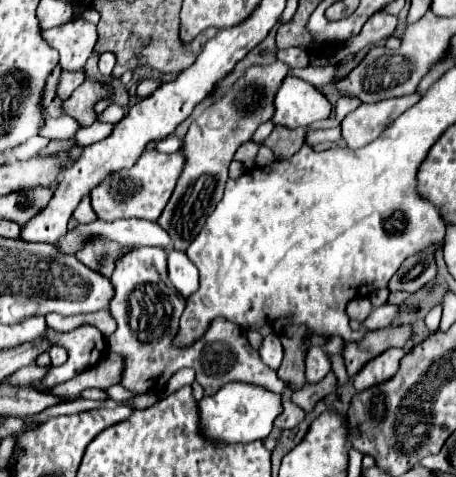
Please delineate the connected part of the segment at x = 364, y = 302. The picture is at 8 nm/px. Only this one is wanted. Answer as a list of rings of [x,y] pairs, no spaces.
[[[363,297],[363,299],[353,299],[353,301],[347,303],[347,315],[349,315],[349,319],[361,321],[361,319],[369,313],[369,309],[371,309],[371,303],[369,303],[367,297]]]

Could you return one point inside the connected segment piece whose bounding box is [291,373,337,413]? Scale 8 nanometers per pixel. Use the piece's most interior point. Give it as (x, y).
(306, 397)

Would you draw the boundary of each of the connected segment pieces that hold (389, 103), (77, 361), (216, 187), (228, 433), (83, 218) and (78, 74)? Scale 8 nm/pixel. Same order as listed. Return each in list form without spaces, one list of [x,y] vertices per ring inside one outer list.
[[[419,93],[387,99],[381,103],[363,103],[343,121],[343,141],[351,149],[359,149],[365,143],[377,139],[403,111],[413,107],[421,99]]]
[[[91,325],[77,327],[68,333],[55,333],[53,329],[46,329],[44,337],[47,337],[53,345],[65,347],[69,351],[69,359],[65,365],[53,371],[47,371],[41,381],[33,381],[31,387],[37,391],[49,391],[55,385],[65,383],[75,375],[91,369],[101,361],[107,349],[105,337],[101,335],[101,331],[97,331],[97,327],[91,327]]]
[[[273,61],[271,65],[249,67],[233,83],[231,89],[227,89],[217,101],[213,101],[201,113],[201,117],[197,117],[191,123],[191,127],[183,139],[183,143],[185,143],[183,155],[187,157],[187,165],[177,181],[177,187],[175,187],[169,203],[165,205],[165,209],[157,221],[169,233],[173,249],[185,251],[191,245],[191,241],[197,237],[197,233],[201,231],[209,213],[213,211],[213,207],[219,203],[219,199],[223,195],[223,189],[227,183],[227,169],[229,169],[229,163],[231,163],[235,151],[251,139],[251,135],[255,133],[255,129],[261,123],[271,121],[271,117],[275,113],[273,101],[275,101],[277,89],[289,73],[291,73],[291,67],[281,61]]]
[[[225,383],[217,393],[203,397],[199,401],[201,407],[201,429],[207,439],[225,441],[225,443],[251,443],[257,439],[265,439],[271,429],[275,417],[281,413],[281,395],[271,393],[265,387],[251,383]]]
[[[85,195],[83,199],[81,199],[81,203],[77,205],[77,209],[75,209],[75,213],[73,213],[73,217],[79,221],[79,223],[91,223],[91,221],[95,221],[97,217],[93,215],[93,211],[91,211],[91,203],[89,203],[89,195]]]
[[[79,69],[79,71],[63,71],[61,73],[61,79],[59,79],[59,85],[57,85],[57,97],[61,101],[69,99],[71,93],[85,81],[85,69]]]

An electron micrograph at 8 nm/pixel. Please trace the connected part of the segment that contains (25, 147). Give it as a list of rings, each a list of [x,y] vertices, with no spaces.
[[[38,135],[15,147],[12,153],[19,160],[26,160],[33,157],[39,150],[44,149],[50,141],[50,139]]]

